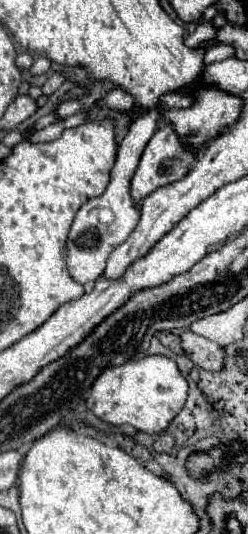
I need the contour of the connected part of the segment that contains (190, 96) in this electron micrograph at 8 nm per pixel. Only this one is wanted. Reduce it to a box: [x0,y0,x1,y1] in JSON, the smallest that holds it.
[68,88,194,286]

